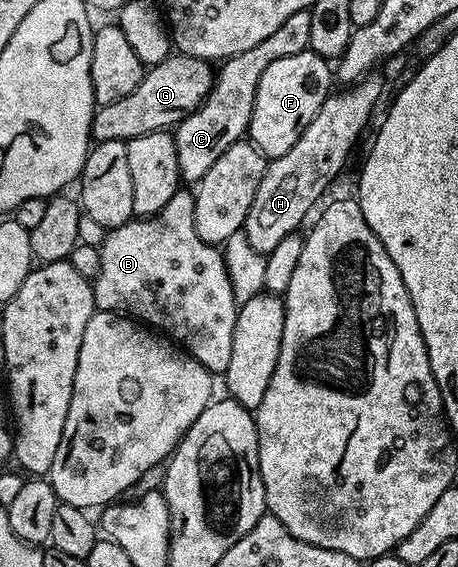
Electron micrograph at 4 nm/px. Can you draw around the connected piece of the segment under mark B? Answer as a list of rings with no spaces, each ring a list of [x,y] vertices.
[[[185,188],[178,189],[167,208],[155,216],[137,216],[127,224],[108,231],[99,247],[101,263],[97,266],[97,279],[92,279],[93,304],[97,310],[128,316],[180,346],[214,376],[224,375],[231,364],[231,340],[235,340],[235,320],[239,304],[233,295],[225,267],[224,253],[214,243],[205,242],[195,232],[193,196]]]

